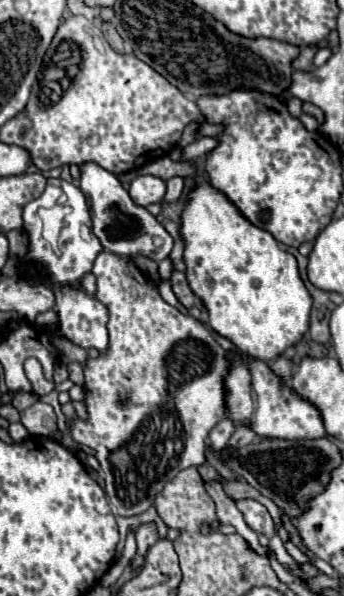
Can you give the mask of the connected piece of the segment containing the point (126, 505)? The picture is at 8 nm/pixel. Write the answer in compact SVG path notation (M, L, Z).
M101 252L95 262L93 262L93 270L91 270L97 278L97 292L95 298L107 308L109 312L109 322L107 322L107 330L109 330L109 348L107 352L99 352L97 358L87 358L83 372L85 372L85 382L83 382L83 404L87 408L87 420L81 420L79 416L73 422L67 422L67 430L71 434L71 438L77 444L85 444L89 448L95 450L95 458L99 460L99 466L105 474L105 496L107 502L111 506L111 512L117 516L135 516L145 512L147 508L153 506L155 496L165 488L165 484L175 478L181 470L189 468L189 466L201 466L205 464L205 440L207 434L211 432L211 428L223 420L223 374L227 374L227 352L219 346L219 342L213 338L213 334L209 332L209 328L195 320L189 314L183 314L179 308L167 304L157 286L153 284L153 280L149 280L147 276L143 276L143 272L137 268L135 260L131 258L121 258L117 254L111 252Z

